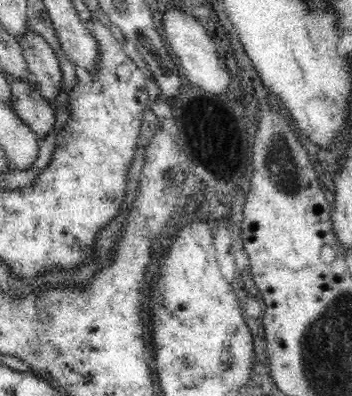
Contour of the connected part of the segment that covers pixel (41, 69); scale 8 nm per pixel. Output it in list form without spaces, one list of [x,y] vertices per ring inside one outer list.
[[[27,30],[18,41],[21,46],[28,71],[40,92],[56,105],[56,99],[63,89],[63,79],[59,59],[51,44],[35,30]]]

